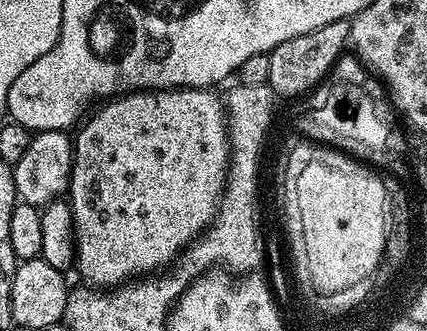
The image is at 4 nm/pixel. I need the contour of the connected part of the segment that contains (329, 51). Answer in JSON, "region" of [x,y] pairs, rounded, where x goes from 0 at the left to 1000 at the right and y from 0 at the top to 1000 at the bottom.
{"region":[[[810,57],[770,63],[770,76],[752,76],[752,88],[733,88],[733,100],[705,100],[705,112],[686,112],[677,124],[658,124],[658,136],[630,157],[630,233],[625,251],[646,290],[691,299],[717,275],[728,275],[756,236],[775,227],[775,202],[806,163],[822,112],[822,73]]]}

